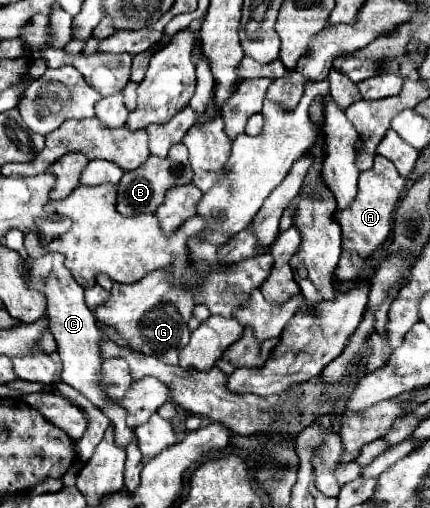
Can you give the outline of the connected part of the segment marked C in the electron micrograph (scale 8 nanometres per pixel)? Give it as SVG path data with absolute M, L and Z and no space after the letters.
M46 253L38 259L32 259L32 257L22 259L22 267L24 267L28 285L46 297L46 317L50 321L50 331L56 337L58 353L64 363L58 379L62 383L68 383L76 391L80 391L86 399L90 399L112 421L116 431L116 443L120 447L126 447L132 441L134 431L126 427L126 411L120 409L118 403L114 403L110 397L106 397L106 393L102 393L102 387L98 381L98 373L102 367L102 355L98 347L100 331L96 327L94 313L84 303L84 287L78 285L72 273L66 269L62 253Z

